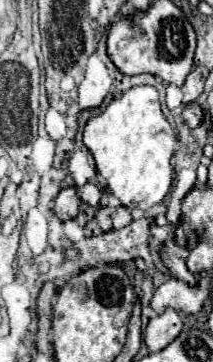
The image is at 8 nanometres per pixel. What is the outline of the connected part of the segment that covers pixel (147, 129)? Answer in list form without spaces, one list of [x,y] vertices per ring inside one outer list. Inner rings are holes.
[[[134,86],[128,92],[122,94],[122,98],[116,98],[108,104],[108,108],[92,118],[86,124],[84,130],[84,144],[86,148],[92,152],[94,160],[96,160],[96,168],[98,174],[102,178],[106,178],[108,182],[108,190],[122,202],[122,206],[126,206],[128,210],[152,210],[154,206],[162,204],[164,198],[170,194],[172,188],[172,178],[174,178],[174,170],[170,164],[172,152],[174,152],[174,144],[176,144],[176,134],[172,130],[172,126],[168,124],[166,116],[160,110],[160,100],[158,100],[158,90],[154,86]]]

